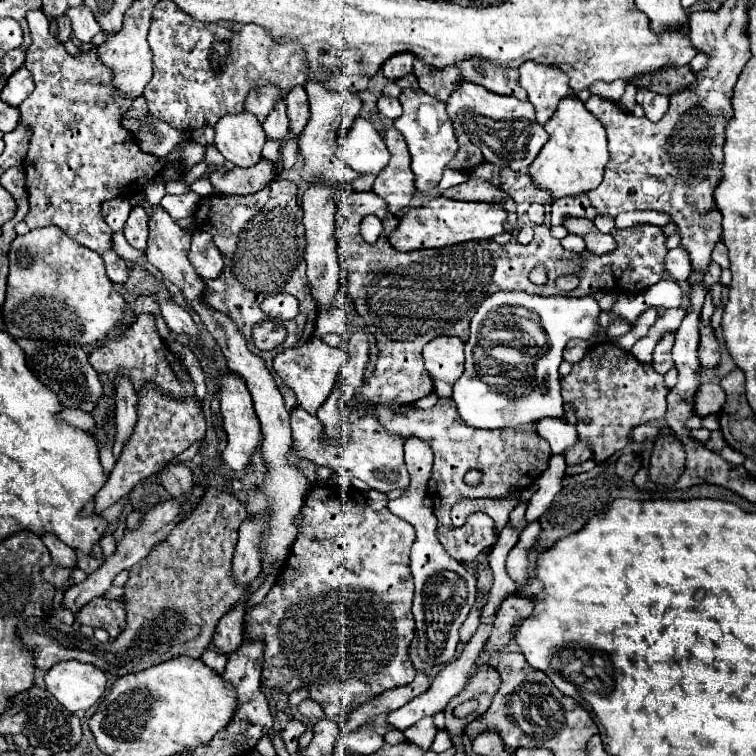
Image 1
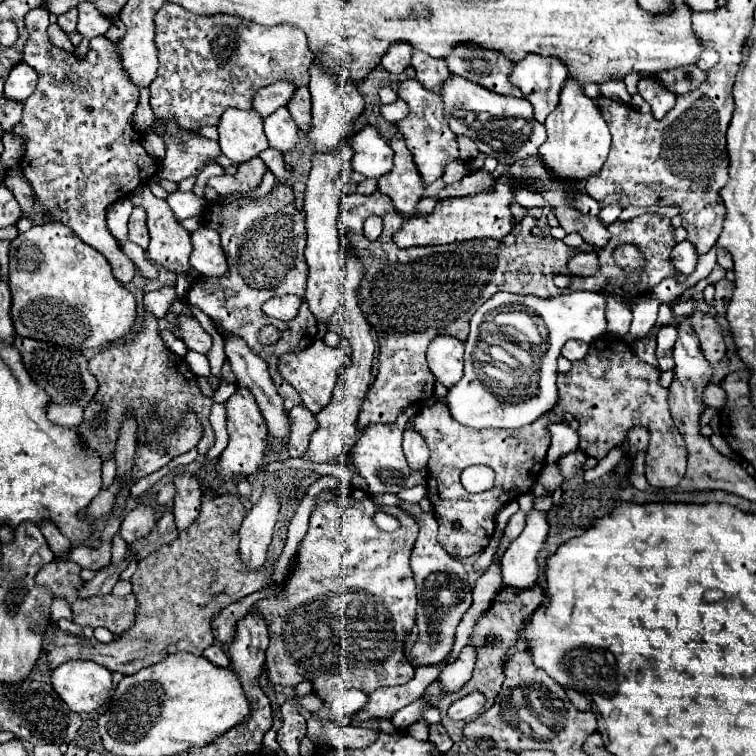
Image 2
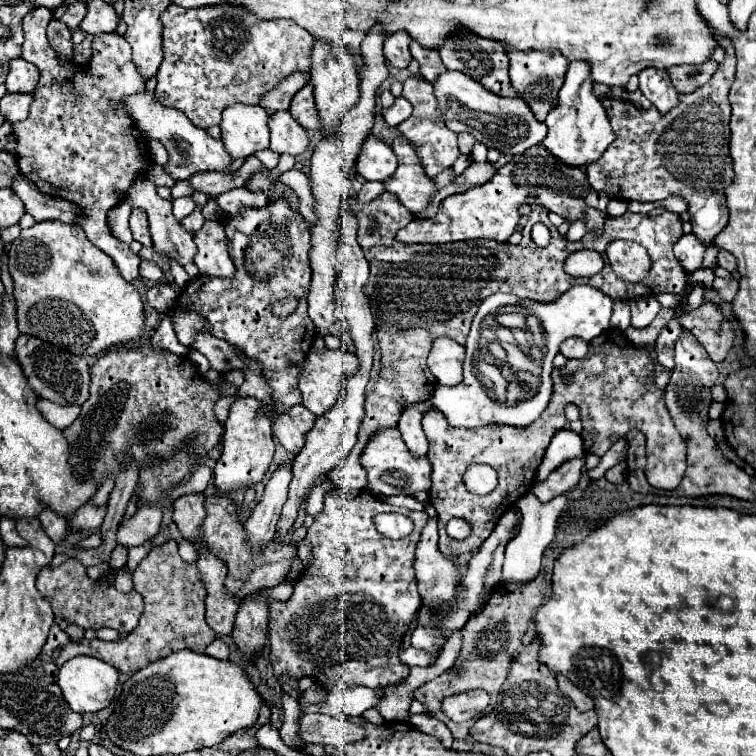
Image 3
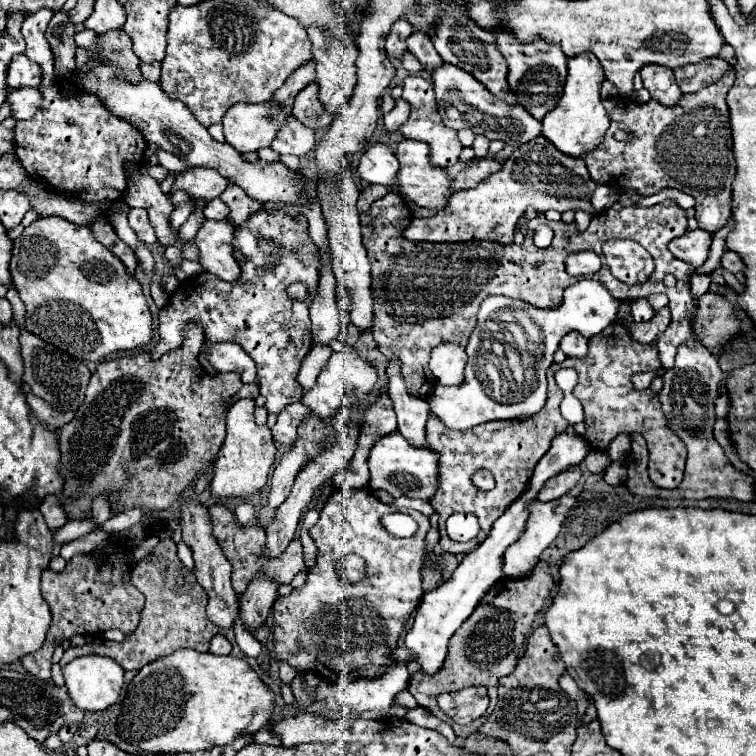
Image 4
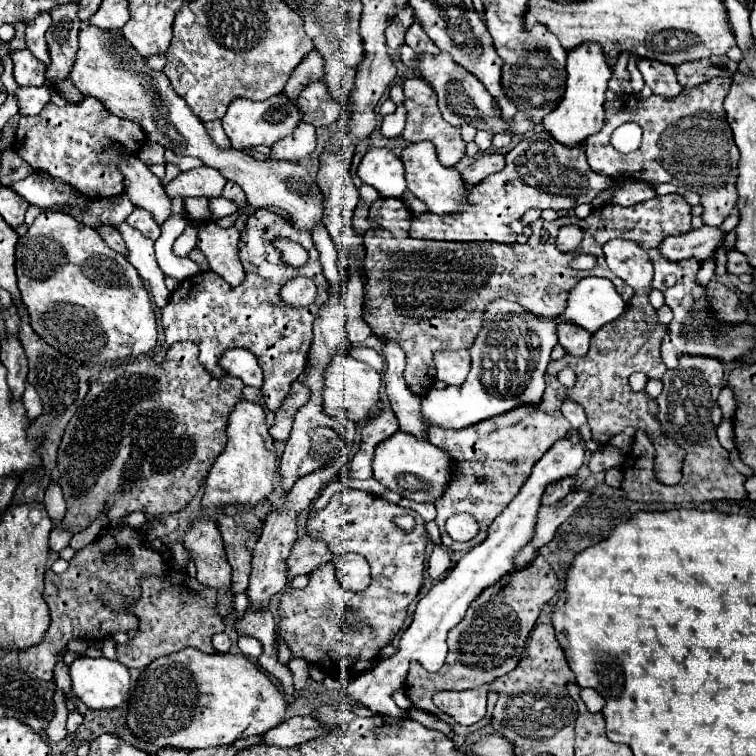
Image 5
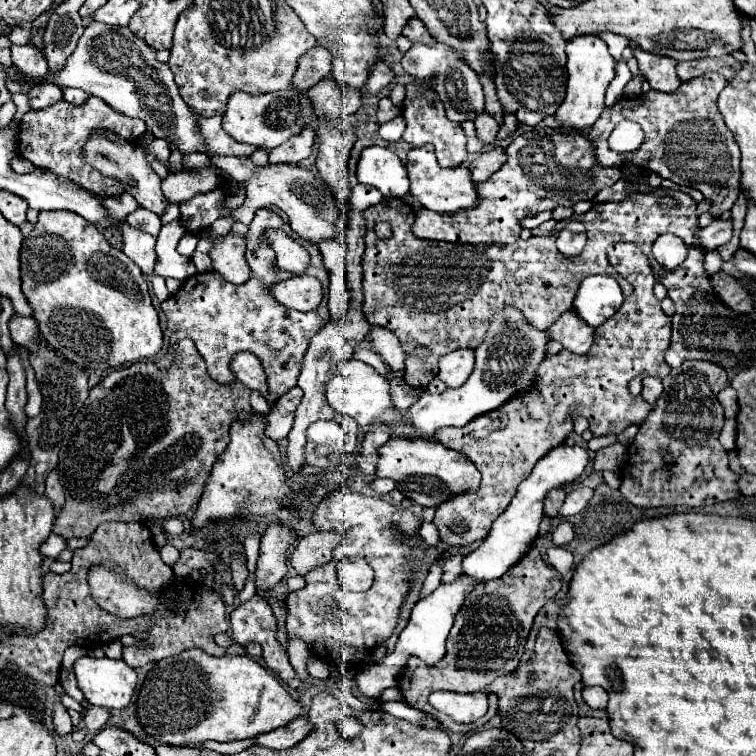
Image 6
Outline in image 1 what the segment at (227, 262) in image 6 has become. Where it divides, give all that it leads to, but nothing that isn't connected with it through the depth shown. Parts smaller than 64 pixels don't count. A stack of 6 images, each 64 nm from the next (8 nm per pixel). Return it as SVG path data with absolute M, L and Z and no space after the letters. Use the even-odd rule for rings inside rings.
M194 232L192 248L190 248L190 262L202 278L216 278L220 276L224 268L220 250L214 246L212 236L208 236L206 232Z

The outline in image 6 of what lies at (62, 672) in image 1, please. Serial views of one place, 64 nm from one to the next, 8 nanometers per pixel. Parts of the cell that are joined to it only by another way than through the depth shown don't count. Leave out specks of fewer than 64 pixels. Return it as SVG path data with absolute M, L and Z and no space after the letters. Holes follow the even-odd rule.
M78 658L74 662L78 688L92 706L126 708L136 688L136 672L124 660Z

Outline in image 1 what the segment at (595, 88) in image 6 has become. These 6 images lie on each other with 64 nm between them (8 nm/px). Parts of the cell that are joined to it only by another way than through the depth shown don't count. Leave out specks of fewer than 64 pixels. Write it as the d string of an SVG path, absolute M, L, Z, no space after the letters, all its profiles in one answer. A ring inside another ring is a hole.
M568 96L560 102L556 116L544 128L548 130L550 140L528 166L532 184L536 188L548 190L554 200L564 196L580 196L594 190L602 182L604 166L608 162L604 126L594 116L590 116L590 112L586 112L584 102L580 102L576 96Z

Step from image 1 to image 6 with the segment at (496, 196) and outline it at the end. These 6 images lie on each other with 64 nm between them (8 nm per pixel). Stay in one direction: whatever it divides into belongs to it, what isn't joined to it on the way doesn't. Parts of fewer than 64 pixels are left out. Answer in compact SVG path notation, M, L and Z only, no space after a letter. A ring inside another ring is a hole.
M494 146L482 154L476 156L476 160L468 166L470 176L474 182L484 182L486 178L490 178L496 170L502 168L502 164L506 162L506 152L500 146Z

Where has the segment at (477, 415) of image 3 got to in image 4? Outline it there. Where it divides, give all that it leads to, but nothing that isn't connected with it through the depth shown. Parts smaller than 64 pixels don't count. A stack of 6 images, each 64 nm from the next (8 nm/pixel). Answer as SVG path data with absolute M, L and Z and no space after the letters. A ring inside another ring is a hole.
M578 280L574 282L566 292L564 292L564 300L558 308L534 308L526 302L508 298L508 296L488 296L476 316L476 326L470 334L468 346L466 346L466 354L468 354L468 362L466 362L466 382L460 386L436 386L432 396L428 396L430 402L430 410L434 416L438 416L448 428L474 428L478 424L484 422L492 422L492 420L526 420L536 416L544 404L546 404L546 370L552 364L552 356L558 350L560 340L568 334L568 332L578 332L584 338L592 338L594 334L602 332L606 326L610 326L616 320L616 312L618 312L620 300L612 298L610 292L604 288L604 284L596 282L596 280ZM516 312L518 316L526 316L540 328L540 336L530 338L528 340L528 332L522 330L520 324L510 324L508 314Z

